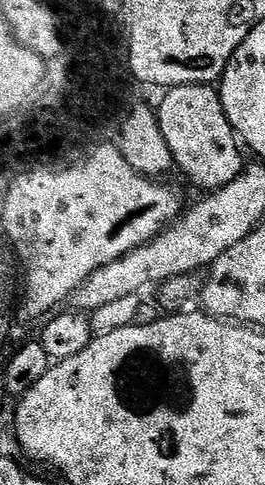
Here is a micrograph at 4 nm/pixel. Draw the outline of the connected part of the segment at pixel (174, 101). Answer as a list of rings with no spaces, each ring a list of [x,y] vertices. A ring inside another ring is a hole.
[[[181,83],[178,87],[171,87],[165,92],[162,104],[156,107],[160,132],[171,150],[174,159],[173,166],[182,170],[198,187],[203,187],[203,192],[218,191],[224,185],[236,181],[244,166],[242,159],[243,148],[240,140],[234,134],[234,126],[228,121],[224,113],[222,97],[217,86],[208,83]]]

